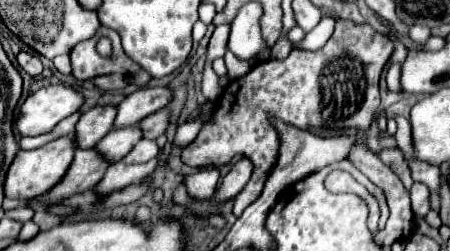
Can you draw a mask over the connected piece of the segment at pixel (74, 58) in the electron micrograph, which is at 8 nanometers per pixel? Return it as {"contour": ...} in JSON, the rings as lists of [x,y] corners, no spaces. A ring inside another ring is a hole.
{"contour":[[[101,26],[99,32],[91,40],[85,40],[71,50],[71,68],[73,68],[73,76],[77,80],[93,80],[97,76],[113,74],[113,72],[131,76],[139,70],[139,66],[131,58],[127,58],[127,54],[123,52],[121,42],[119,42],[119,34],[111,28],[105,28],[105,26]],[[99,38],[111,40],[111,44],[113,44],[111,56],[101,56],[95,50]]]}

